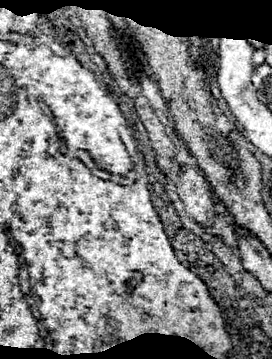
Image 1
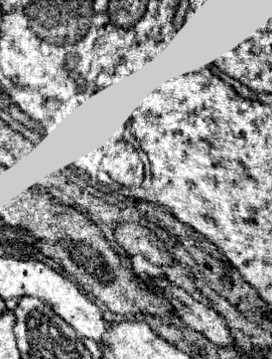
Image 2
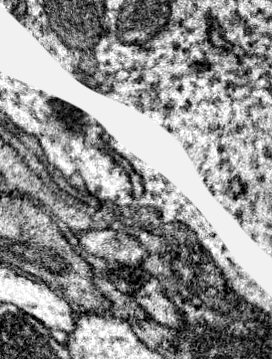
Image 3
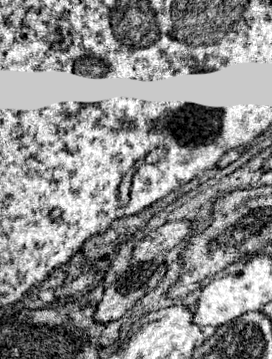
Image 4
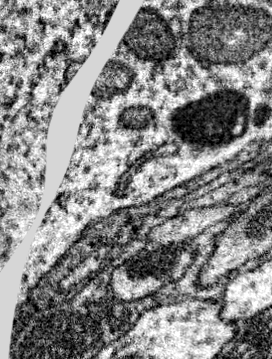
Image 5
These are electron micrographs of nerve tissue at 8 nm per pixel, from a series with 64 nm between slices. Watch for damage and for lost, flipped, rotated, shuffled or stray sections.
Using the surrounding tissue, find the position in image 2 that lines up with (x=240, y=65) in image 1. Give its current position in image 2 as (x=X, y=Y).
(x=20, y=281)

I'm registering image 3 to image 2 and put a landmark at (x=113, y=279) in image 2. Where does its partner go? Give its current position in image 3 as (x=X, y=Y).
(x=88, y=281)

